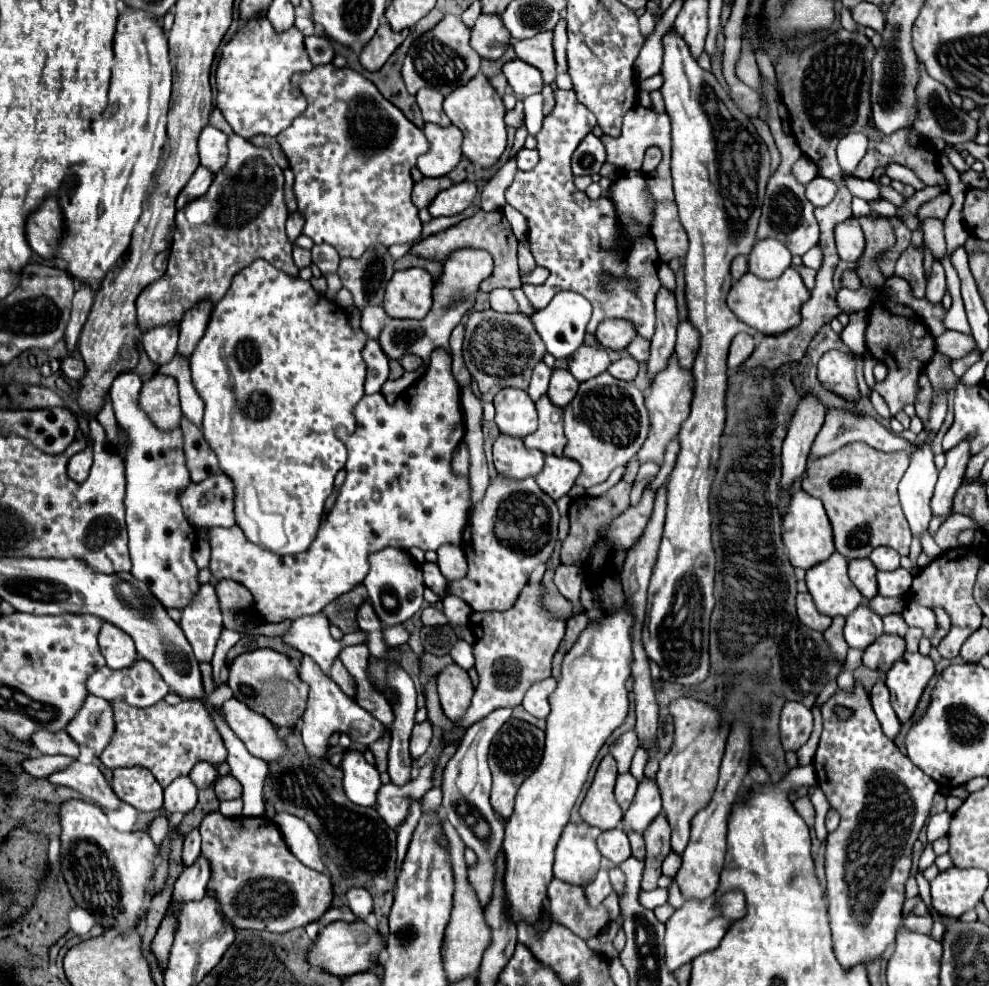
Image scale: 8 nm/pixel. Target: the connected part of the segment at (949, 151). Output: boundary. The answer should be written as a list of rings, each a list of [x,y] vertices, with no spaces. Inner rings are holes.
[[[947,144],[947,146],[943,148],[943,152],[941,152],[941,154],[945,154],[945,156],[949,158],[949,162],[951,162],[951,164],[953,164],[953,166],[955,166],[959,172],[963,172],[963,170],[969,170],[969,166],[963,162],[961,154],[959,154],[959,152],[957,152],[953,146],[949,146],[949,144]]]

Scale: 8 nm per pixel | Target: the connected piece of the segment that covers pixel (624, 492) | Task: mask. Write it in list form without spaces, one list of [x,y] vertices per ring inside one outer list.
[[[621,480],[621,484],[615,484],[607,494],[603,494],[599,498],[579,496],[571,502],[571,506],[569,506],[571,530],[569,530],[569,536],[565,538],[563,546],[561,546],[561,564],[581,566],[587,560],[591,546],[601,538],[601,528],[611,524],[611,520],[617,518],[619,512],[625,512],[625,508],[629,508],[629,492],[631,492],[631,484]]]

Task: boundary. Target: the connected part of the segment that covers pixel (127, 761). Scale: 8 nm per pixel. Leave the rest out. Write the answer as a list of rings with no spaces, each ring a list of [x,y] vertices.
[[[123,700],[111,704],[115,712],[115,734],[99,756],[105,768],[143,766],[153,772],[163,788],[167,788],[175,778],[187,776],[197,762],[221,766],[227,760],[227,748],[223,746],[213,714],[199,700],[181,700],[177,706],[169,706],[161,700],[149,708],[133,708]]]

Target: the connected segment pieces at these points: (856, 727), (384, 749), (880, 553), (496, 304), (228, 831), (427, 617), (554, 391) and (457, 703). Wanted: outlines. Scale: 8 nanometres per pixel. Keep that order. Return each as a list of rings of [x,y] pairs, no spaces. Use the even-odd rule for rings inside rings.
[[[859,682],[853,690],[835,690],[835,694],[823,704],[823,734],[813,760],[817,784],[825,792],[833,810],[839,812],[841,824],[827,836],[825,848],[825,872],[827,872],[827,908],[829,924],[833,932],[833,950],[841,966],[851,968],[859,962],[869,962],[885,952],[895,942],[897,928],[901,926],[901,910],[905,902],[905,882],[911,872],[913,844],[929,818],[933,796],[939,786],[923,770],[919,770],[905,754],[899,752],[893,740],[889,740],[869,704],[869,694]],[[833,706],[845,706],[853,710],[851,720],[839,720]]]
[[[385,732],[385,736],[381,740],[377,740],[375,744],[369,746],[373,756],[375,756],[375,766],[379,772],[387,772],[387,754],[389,754],[389,732]]]
[[[887,546],[875,548],[869,556],[869,560],[875,564],[877,570],[893,570],[899,566],[899,552]]]
[[[497,288],[489,292],[489,302],[491,302],[491,308],[497,312],[519,312],[519,306],[509,288]]]
[[[209,812],[199,824],[201,832],[201,854],[211,864],[211,880],[207,892],[213,894],[219,902],[221,914],[235,924],[235,928],[253,928],[269,932],[287,932],[299,926],[307,926],[327,912],[333,900],[331,878],[327,874],[315,872],[301,864],[293,852],[287,848],[281,830],[267,816],[259,818],[227,818],[221,812]]]
[[[429,606],[423,610],[423,624],[425,626],[435,626],[435,624],[447,624],[447,618],[443,612],[439,612],[437,608]]]
[[[553,370],[551,374],[551,382],[549,382],[549,400],[559,406],[559,408],[565,408],[565,404],[569,404],[575,396],[579,388],[579,382],[571,376],[569,370]]]
[[[451,664],[439,672],[437,690],[443,712],[453,722],[457,722],[465,714],[465,710],[471,704],[471,696],[475,692],[467,670],[459,668],[457,664]]]

